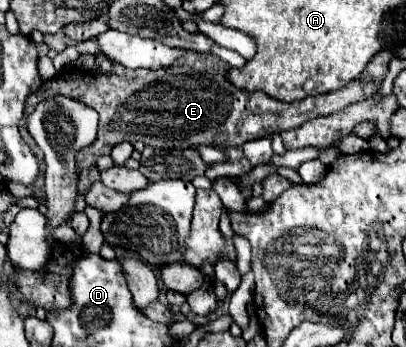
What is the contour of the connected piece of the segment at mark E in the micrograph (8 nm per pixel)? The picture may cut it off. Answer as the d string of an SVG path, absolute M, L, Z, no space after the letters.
M186 50L186 54L178 58L174 66L166 66L162 70L130 70L118 64L114 64L112 76L92 76L84 70L66 70L58 78L44 82L38 92L28 96L24 114L30 114L42 98L54 96L68 96L78 102L84 102L86 106L90 104L94 110L98 110L100 124L96 140L88 148L82 148L76 158L76 166L80 172L82 168L96 166L96 160L104 154L110 154L110 150L120 142L134 144L140 140L146 146L162 150L212 146L188 142L220 142L220 146L242 146L244 142L254 140L254 134L246 134L242 130L246 116L252 114L254 110L280 114L280 128L284 130L298 128L302 122L308 122L310 118L334 114L350 106L350 102L362 102L362 98L366 98L366 90L362 90L360 82L362 80L382 82L388 72L388 66L380 58L374 58L362 70L356 82L350 82L338 92L308 96L304 100L290 104L270 98L264 92L246 92L232 86L224 78L226 70L228 64L218 56L200 54L192 50Z

